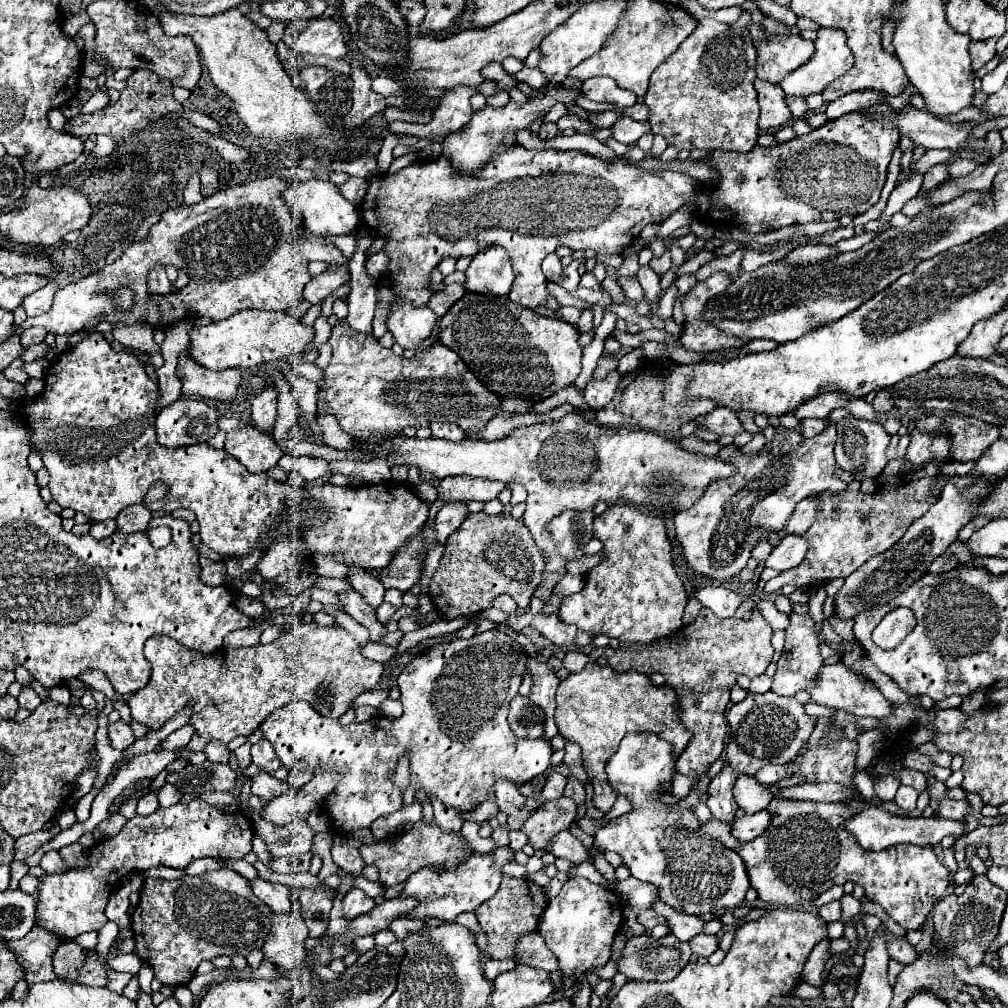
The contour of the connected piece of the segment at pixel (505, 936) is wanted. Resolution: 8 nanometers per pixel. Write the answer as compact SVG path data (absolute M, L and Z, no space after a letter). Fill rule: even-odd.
M504 875L500 889L494 897L484 901L476 909L478 923L482 931L488 935L488 953L492 959L514 959L516 961L516 939L524 935L524 931L536 931L540 915L546 911L548 901L546 893L540 885L528 879L514 879Z

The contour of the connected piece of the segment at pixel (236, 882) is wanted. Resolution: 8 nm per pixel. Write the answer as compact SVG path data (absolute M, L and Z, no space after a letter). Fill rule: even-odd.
M232 869L208 871L194 877L184 877L178 881L166 879L146 879L140 891L140 903L132 913L132 933L136 941L134 953L154 969L154 977L162 985L186 985L196 967L204 959L214 959L220 955L242 955L248 957L250 951L262 949L270 931L272 931L272 909L260 903L256 895L252 895L252 887L246 877Z

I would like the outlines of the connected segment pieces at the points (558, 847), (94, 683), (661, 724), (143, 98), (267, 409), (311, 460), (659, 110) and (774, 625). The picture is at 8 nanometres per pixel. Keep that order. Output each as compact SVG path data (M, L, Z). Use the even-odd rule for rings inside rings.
M560 831L556 835L556 839L552 839L552 843L548 845L548 851L554 857L568 859L574 865L584 863L584 861L590 861L590 855L588 855L584 843L578 837L574 837L570 831Z
M100 669L82 671L82 673L80 673L80 679L82 679L86 685L102 691L108 699L116 699L116 697L114 697L114 687L112 687L112 683L110 683L110 679L106 677L104 671L100 671Z
M586 663L586 667L580 673L570 673L566 679L560 681L558 691L556 691L556 725L562 737L566 737L568 741L576 743L582 747L582 759L586 765L586 773L594 783L594 797L592 803L596 809L600 809L602 813L608 813L616 801L616 791L608 785L606 773L604 773L604 765L606 761L612 757L612 753L616 753L622 737L630 731L652 731L656 735L660 735L662 739L666 739L668 743L674 745L674 757L678 757L684 747L688 745L692 733L684 727L680 727L680 721L676 719L676 693L664 685L664 687L654 687L650 683L650 679L642 673L636 671L628 671L628 673L618 673L614 671L610 665L600 667L598 663Z
M147 69L134 70L134 73L128 77L126 89L120 93L120 99L112 107L100 109L100 111L90 113L90 115L76 115L76 117L72 117L72 119L66 121L64 131L70 133L70 135L76 135L76 137L82 137L82 139L88 137L88 135L108 133L108 135L114 135L118 139L118 143L122 143L124 137L128 137L134 131L144 129L150 121L154 121L156 117L166 115L166 113L178 113L182 117L188 117L188 121L192 125L200 127L200 129L206 129L206 131L210 131L214 135L220 133L220 125L216 123L216 119L212 119L210 115L206 115L202 111L194 111L194 119L190 119L192 117L190 111L172 97L172 85L166 79L160 79L158 75Z
M266 387L252 399L252 425L264 433L272 433L276 419L278 419L278 393L274 387Z
M304 455L304 457L298 457L296 463L298 463L298 473L306 481L314 481L314 479L320 479L326 475L334 475L334 471L330 471L330 467L328 467L328 461L320 459L320 457Z
M742 11L742 17L736 25L716 23L708 17L698 21L694 33L682 41L682 45L672 53L650 77L650 87L646 93L646 105L650 109L650 127L652 133L664 135L668 145L678 149L726 149L726 151L750 151L758 139L758 101L754 89L754 63L756 49L746 29L752 21L750 11Z
M761 600L756 607L773 630L785 630L789 623L789 616L779 612L773 602Z

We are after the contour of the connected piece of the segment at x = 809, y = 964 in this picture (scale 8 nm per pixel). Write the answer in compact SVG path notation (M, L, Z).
M824 939L818 943L809 955L804 967L804 980L817 988L823 984L821 975L824 971L826 961L830 957L828 950L830 939Z

